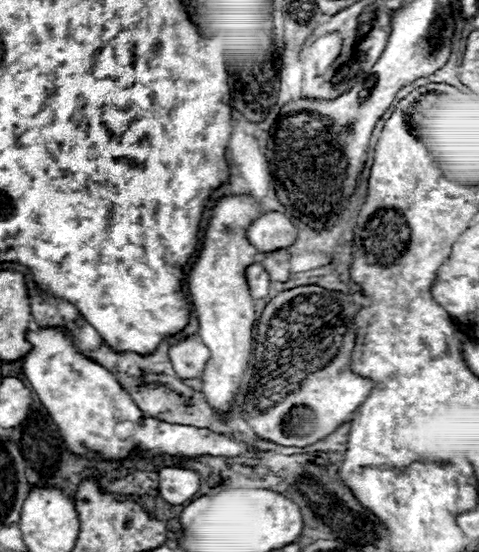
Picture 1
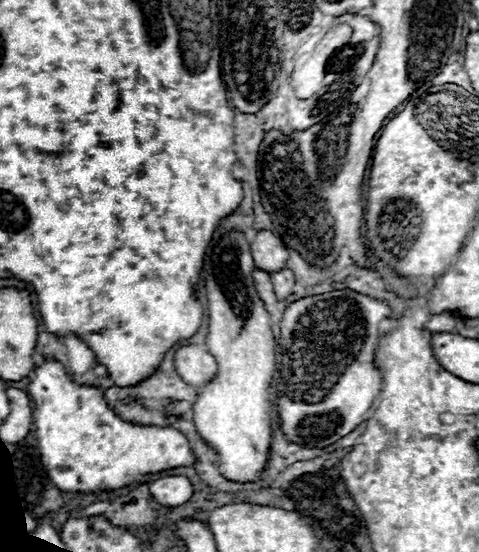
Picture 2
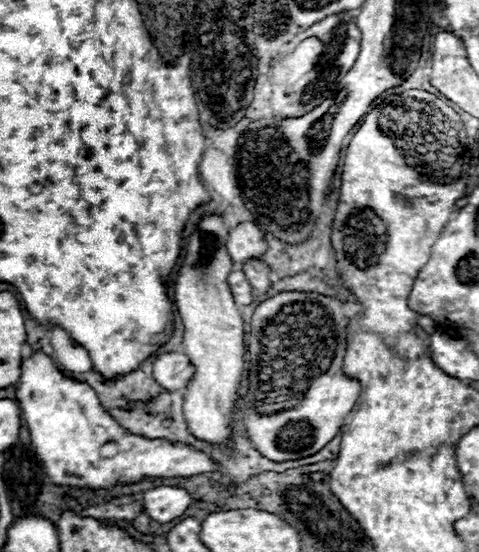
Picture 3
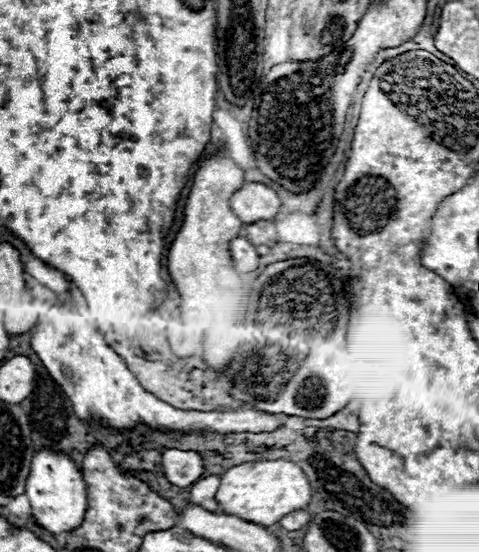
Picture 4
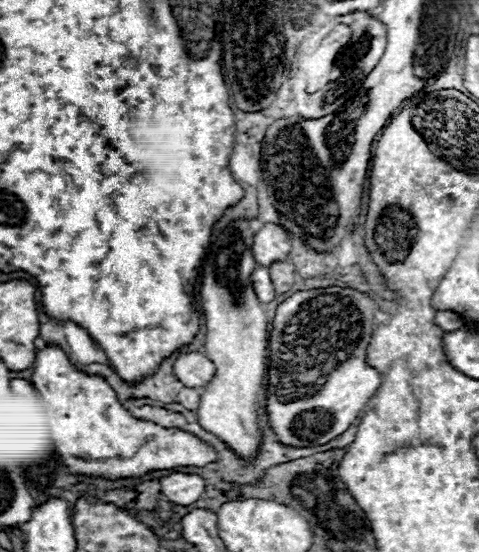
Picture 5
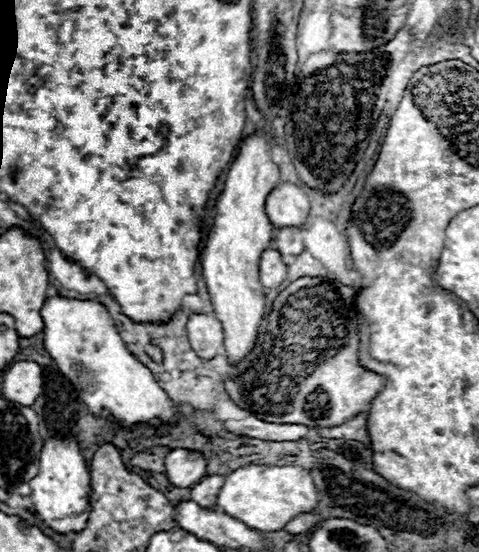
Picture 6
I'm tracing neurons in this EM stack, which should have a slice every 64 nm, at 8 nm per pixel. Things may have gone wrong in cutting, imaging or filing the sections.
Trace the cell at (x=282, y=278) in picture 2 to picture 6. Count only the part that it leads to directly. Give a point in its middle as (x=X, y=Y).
(x=289, y=241)

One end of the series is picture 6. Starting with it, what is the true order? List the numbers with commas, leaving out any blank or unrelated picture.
6, 4, 1, 3, 5, 2

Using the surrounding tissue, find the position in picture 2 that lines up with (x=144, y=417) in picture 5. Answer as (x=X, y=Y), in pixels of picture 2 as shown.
(x=136, y=413)

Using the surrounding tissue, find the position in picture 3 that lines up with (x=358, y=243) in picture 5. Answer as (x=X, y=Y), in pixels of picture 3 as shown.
(x=333, y=245)

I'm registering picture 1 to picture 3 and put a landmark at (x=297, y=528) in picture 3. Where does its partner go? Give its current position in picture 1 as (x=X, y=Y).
(x=303, y=512)

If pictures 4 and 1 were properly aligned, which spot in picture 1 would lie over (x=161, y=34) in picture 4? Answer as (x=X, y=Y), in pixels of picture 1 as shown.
(x=174, y=52)

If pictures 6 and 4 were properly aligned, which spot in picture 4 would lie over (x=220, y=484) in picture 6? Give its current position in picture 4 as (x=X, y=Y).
(x=216, y=479)

